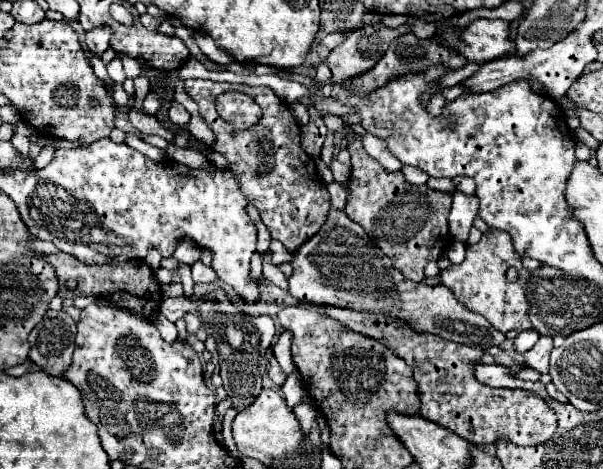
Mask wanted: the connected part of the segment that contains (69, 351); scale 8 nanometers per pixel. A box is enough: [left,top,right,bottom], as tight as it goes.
[29,311,77,377]

